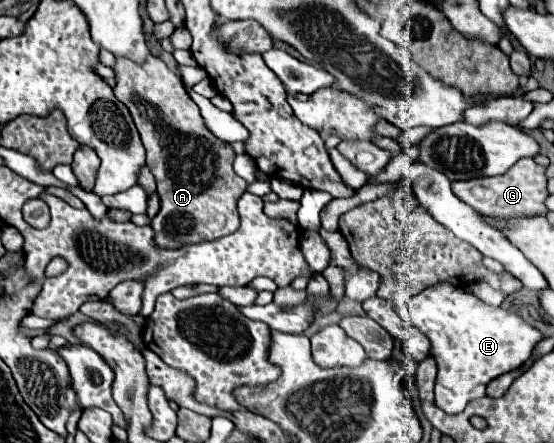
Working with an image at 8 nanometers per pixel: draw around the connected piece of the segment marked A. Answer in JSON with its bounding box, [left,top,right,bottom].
[111,55,247,249]

